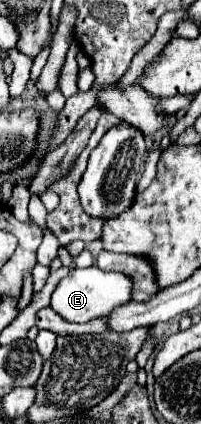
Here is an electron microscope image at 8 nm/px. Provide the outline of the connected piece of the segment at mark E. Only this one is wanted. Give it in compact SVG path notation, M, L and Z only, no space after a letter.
M96 265L86 267L86 269L72 269L68 277L64 277L56 291L52 293L52 309L62 315L66 321L72 323L86 323L96 317L108 315L114 307L126 305L132 301L132 289L134 281L120 273L120 271L102 271Z

